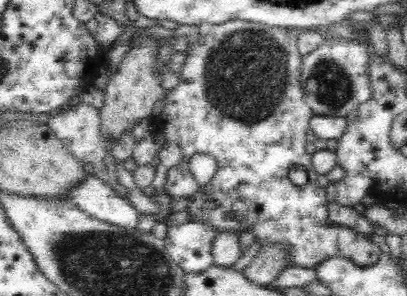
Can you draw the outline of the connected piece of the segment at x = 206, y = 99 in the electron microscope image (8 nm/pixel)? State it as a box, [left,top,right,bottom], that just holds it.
[154,20,380,269]

